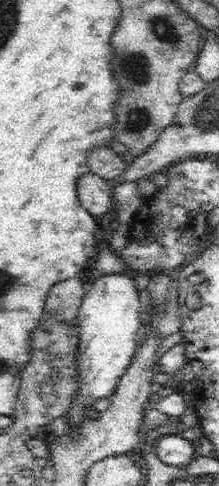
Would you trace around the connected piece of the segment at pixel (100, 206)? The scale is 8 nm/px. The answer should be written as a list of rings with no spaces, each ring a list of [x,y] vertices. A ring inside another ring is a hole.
[[[94,172],[82,174],[77,183],[80,205],[93,216],[106,213],[115,206],[113,185]]]

